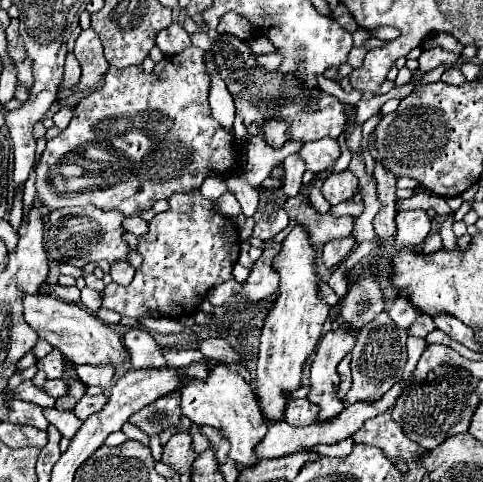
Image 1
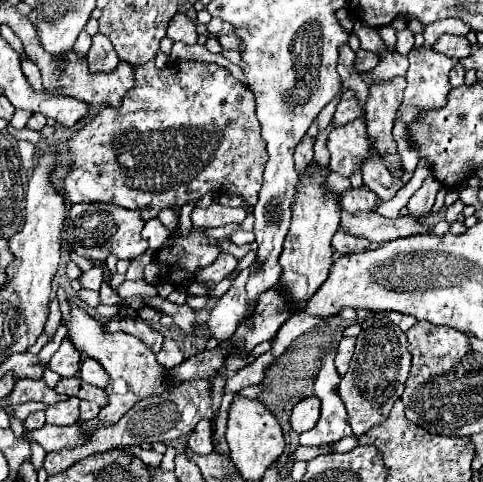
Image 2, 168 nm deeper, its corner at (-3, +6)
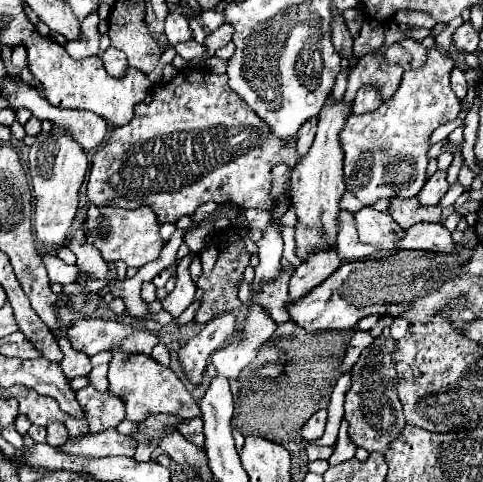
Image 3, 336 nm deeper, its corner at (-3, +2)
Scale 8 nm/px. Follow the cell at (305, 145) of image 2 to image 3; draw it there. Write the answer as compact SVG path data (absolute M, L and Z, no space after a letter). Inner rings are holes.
M317 118L307 120L307 124L303 124L303 128L299 128L299 136L297 136L297 154L299 158L303 158L307 154L307 150L313 144L315 138L315 130L317 130Z

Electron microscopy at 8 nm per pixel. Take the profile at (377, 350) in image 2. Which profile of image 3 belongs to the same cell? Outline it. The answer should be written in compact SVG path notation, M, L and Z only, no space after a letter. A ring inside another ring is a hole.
M375 338L371 346L363 350L353 366L353 386L345 396L345 418L349 422L349 438L365 448L367 452L385 454L391 440L403 432L407 420L401 410L395 388L391 386L395 378L395 366L391 362L391 352L395 350L393 338Z

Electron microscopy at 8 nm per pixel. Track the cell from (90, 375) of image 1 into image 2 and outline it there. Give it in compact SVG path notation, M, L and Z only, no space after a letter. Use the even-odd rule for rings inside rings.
M87 358L81 364L79 378L85 380L85 382L89 382L89 384L93 384L93 386L99 386L99 388L107 386L107 372L105 372L105 368L99 362L91 360L91 358Z

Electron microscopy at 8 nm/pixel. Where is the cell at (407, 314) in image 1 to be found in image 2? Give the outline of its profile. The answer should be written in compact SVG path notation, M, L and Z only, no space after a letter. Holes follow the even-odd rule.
M389 312L389 320L395 322L401 330L409 330L417 320L413 316L407 316L407 314L397 314L397 312Z

